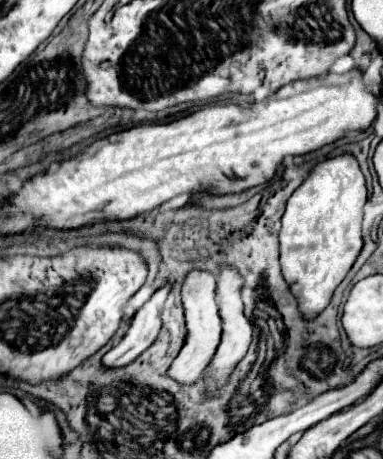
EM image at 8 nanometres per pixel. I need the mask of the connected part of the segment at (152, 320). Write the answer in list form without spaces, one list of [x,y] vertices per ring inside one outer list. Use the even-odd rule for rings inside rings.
[[[170,283],[154,291],[154,295],[142,305],[142,309],[132,317],[132,325],[128,327],[126,335],[120,339],[118,345],[114,345],[106,355],[104,363],[106,367],[122,367],[130,361],[134,361],[150,343],[158,337],[158,331],[162,327],[162,311],[164,303],[170,295]]]

